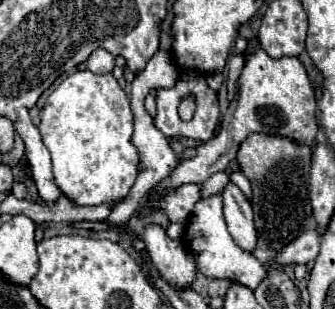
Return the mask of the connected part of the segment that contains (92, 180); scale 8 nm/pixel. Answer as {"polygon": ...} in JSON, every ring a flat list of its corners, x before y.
{"polygon":[[85,69,69,75,47,97,45,107,41,109,39,131,53,159,55,183,65,197,69,197,77,205,101,205,107,201,117,203,119,199,129,195,129,189,137,179,137,151,133,151,131,143,133,115,125,91,119,87,117,79,111,73,95,75]]}

